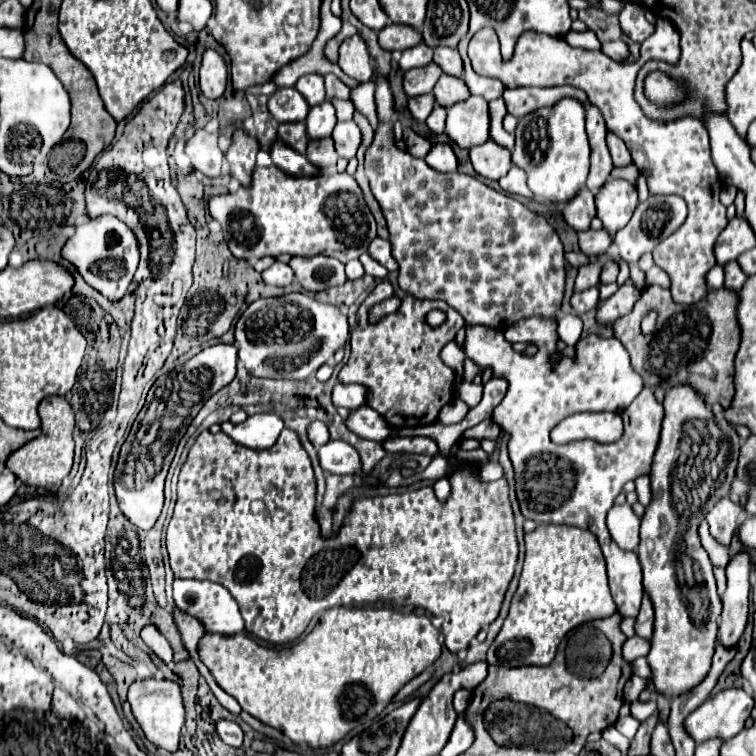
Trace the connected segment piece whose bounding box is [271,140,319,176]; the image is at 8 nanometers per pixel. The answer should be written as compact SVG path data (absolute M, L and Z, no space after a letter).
M275 140L271 146L271 160L277 168L291 176L313 176L319 174L319 168L315 168L307 158L291 148L287 148L281 140Z

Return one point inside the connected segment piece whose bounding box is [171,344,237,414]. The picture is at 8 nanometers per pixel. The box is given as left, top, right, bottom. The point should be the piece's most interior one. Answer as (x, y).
(213, 368)

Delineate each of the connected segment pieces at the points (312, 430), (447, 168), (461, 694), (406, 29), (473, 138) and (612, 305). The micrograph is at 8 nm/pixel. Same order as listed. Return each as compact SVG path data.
M315 422L315 424L311 424L307 432L309 432L309 440L311 440L311 444L313 444L315 448L321 448L321 446L329 440L329 432L327 432L325 422Z
M435 144L431 152L425 156L425 162L435 168L437 172L455 172L457 170L457 158L449 144Z
M457 690L453 696L453 706L457 714L461 714L467 704L469 704L469 698L471 698L471 692L469 690Z
M387 24L381 32L379 32L379 46L383 50L389 52L403 52L407 48L413 48L421 42L421 34L411 28L411 26L403 26L403 24Z
M469 96L461 104L453 104L447 110L445 134L459 148L471 148L483 144L489 138L489 110L487 100Z
M631 282L619 286L619 290L609 300L599 302L597 320L603 324L613 324L617 318L631 312L637 298L639 298L639 290Z

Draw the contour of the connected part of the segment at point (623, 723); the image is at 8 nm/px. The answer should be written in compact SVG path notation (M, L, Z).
M627 716L627 718L619 718L619 720L617 720L617 724L615 724L615 728L617 728L623 736L627 736L627 738L631 740L631 738L635 736L637 728L639 728L639 722L637 722L635 718Z

